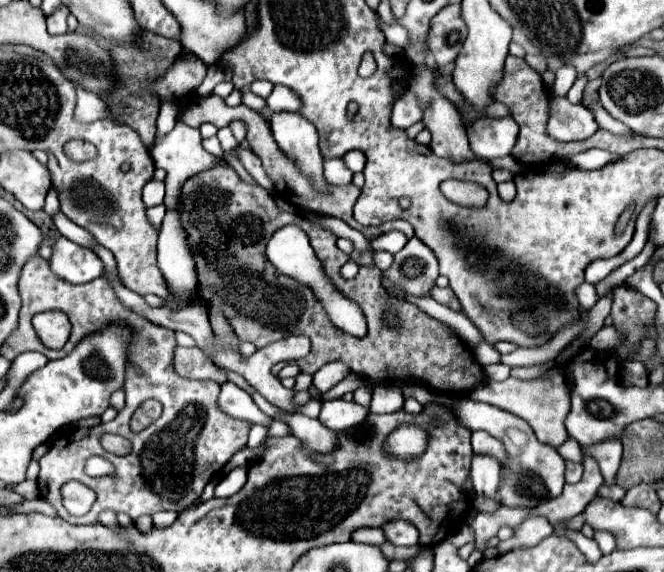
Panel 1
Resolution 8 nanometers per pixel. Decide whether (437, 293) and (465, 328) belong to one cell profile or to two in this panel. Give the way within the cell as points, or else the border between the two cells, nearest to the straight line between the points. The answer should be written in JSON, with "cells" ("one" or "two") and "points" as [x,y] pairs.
{"cells":"two","points":[[431,296],[432,299],[435,299],[438,303],[445,305],[446,307],[449,307],[450,309],[452,309],[452,311],[458,312],[462,310]]}

